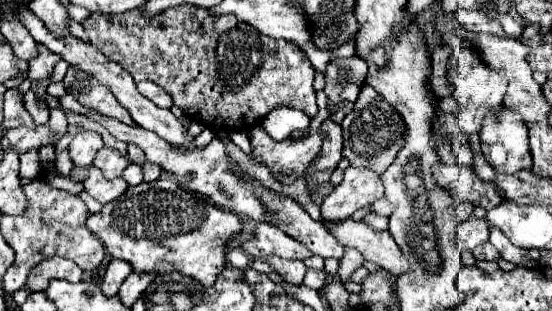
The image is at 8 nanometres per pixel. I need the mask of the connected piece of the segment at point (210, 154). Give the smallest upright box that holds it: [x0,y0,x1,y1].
[59,94,268,222]

